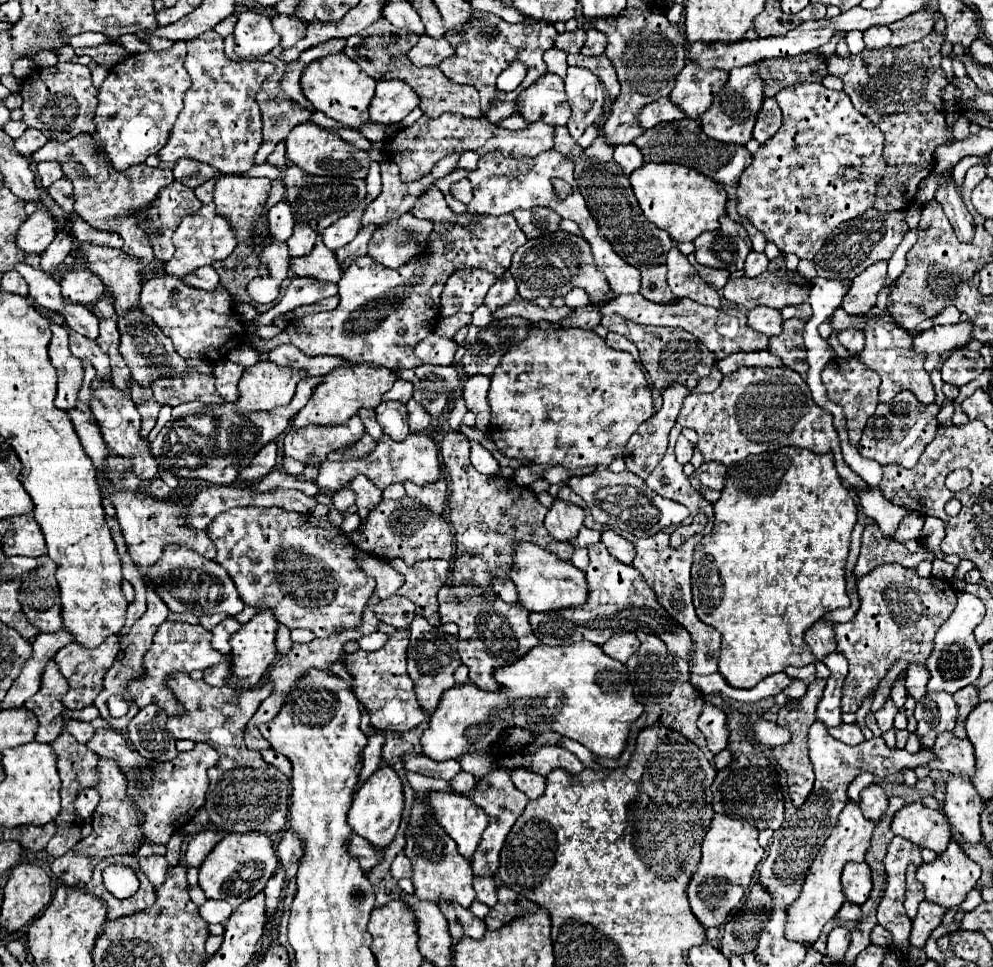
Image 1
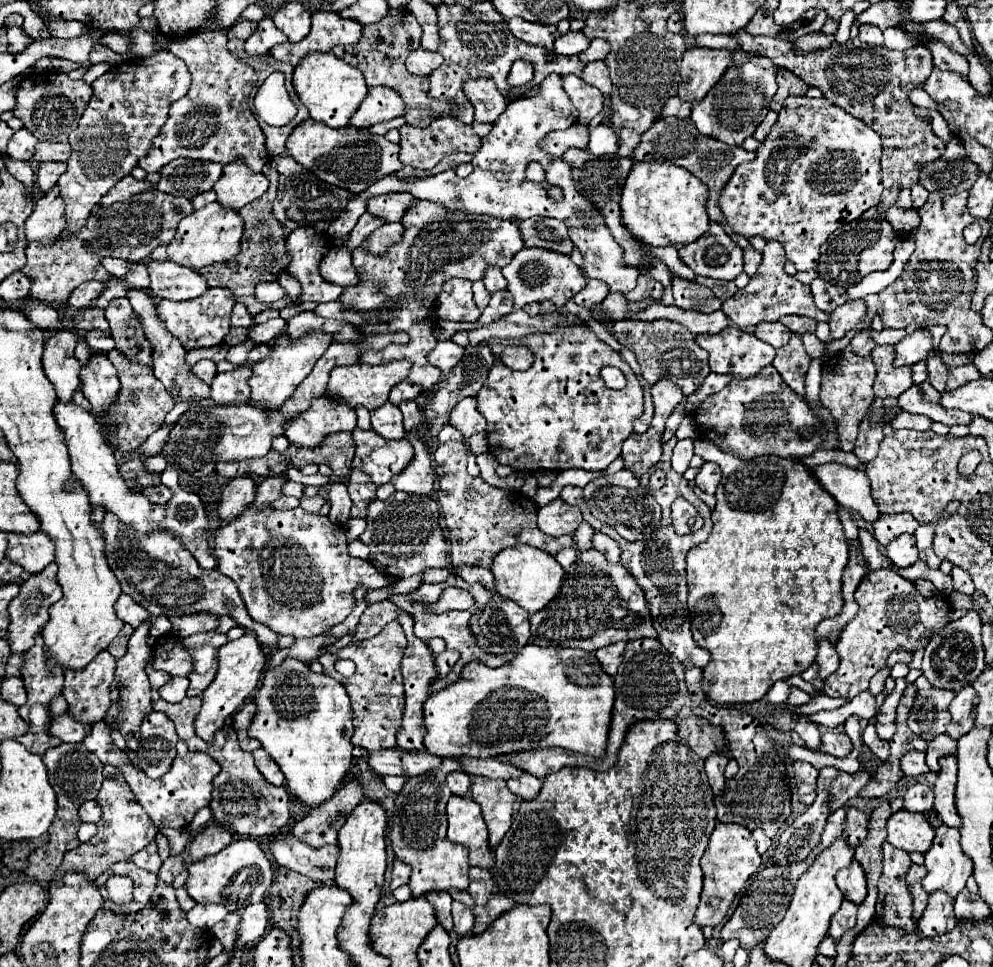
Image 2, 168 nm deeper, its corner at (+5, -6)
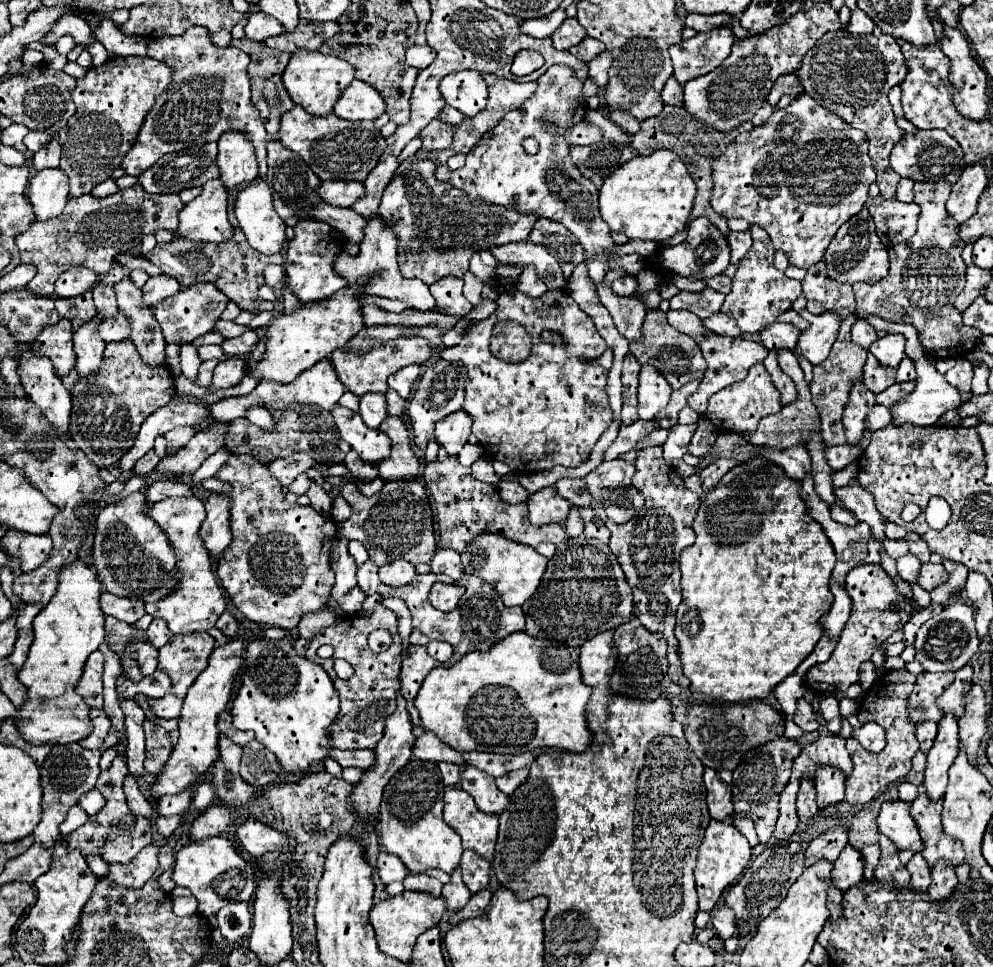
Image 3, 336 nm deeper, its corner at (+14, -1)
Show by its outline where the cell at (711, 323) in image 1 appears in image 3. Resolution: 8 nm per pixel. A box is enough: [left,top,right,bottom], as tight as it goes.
[688,327,768,413]

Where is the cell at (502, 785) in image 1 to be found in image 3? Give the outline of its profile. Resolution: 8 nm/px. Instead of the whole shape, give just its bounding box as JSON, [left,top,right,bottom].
[460,765,508,815]

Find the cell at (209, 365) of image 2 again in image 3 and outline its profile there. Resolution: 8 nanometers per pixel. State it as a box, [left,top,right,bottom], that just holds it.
[180,343,202,383]

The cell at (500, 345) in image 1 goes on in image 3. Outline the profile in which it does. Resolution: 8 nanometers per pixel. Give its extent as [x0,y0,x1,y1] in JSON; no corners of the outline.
[408,361,468,451]

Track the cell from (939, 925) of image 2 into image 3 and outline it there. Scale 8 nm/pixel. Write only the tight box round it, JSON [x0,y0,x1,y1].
[928,863,958,899]

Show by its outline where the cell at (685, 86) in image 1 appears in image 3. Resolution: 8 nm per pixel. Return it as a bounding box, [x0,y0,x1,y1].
[670,27,736,85]

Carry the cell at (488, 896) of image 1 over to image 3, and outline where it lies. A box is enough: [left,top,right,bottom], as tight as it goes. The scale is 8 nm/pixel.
[460,851,490,893]

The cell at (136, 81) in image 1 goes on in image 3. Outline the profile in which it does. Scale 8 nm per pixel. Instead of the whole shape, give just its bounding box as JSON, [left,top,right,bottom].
[60,57,172,199]

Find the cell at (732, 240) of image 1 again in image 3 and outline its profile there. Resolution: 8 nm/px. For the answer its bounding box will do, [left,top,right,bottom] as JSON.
[649,217,730,279]

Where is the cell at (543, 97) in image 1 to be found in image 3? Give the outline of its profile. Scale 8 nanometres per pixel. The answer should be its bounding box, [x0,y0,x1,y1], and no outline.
[436,65,642,275]

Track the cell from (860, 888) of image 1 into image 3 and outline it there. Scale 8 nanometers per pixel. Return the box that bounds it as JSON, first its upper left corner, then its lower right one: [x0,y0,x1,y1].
[832,845,864,891]

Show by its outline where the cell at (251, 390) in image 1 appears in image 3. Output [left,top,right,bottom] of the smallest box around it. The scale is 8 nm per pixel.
[248,287,364,383]

